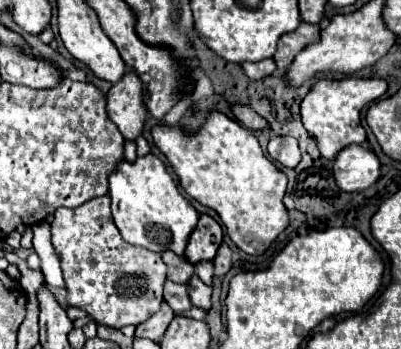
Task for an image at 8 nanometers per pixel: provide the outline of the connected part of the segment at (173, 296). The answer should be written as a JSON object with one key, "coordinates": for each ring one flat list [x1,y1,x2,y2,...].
{"coordinates":[[173,281,165,283,165,299,173,307,175,313,183,313,193,309,191,299,187,297,187,285,175,285]]}

